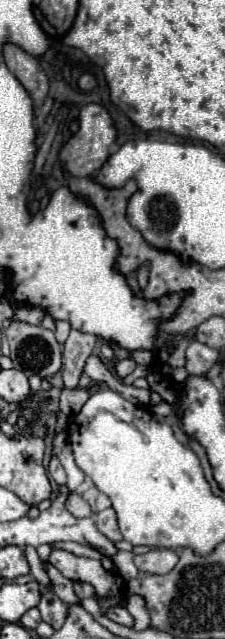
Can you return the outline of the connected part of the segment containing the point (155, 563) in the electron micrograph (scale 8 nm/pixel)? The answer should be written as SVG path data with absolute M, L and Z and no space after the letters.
M151 549L143 555L135 555L135 565L143 573L165 575L177 565L179 557L173 549Z

